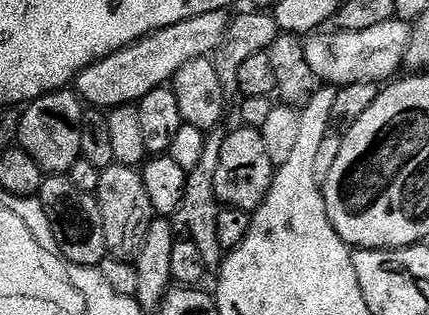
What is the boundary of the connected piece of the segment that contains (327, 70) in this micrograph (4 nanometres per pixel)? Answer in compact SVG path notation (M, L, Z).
M394 17L391 21L383 21L383 25L374 25L372 29L337 29L334 32L334 35L314 33L304 40L307 65L311 65L315 77L322 84L337 89L359 81L381 85L392 80L398 74L397 70L402 70L411 34L410 24L406 20Z

